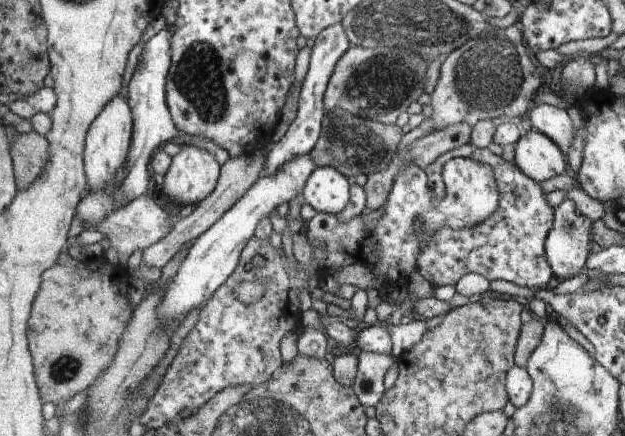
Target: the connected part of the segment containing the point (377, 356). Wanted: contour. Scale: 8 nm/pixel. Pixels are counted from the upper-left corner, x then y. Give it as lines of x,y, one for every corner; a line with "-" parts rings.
365,351
358,352
358,355
359,369
353,387
365,407
376,407
385,395
384,378
396,356

